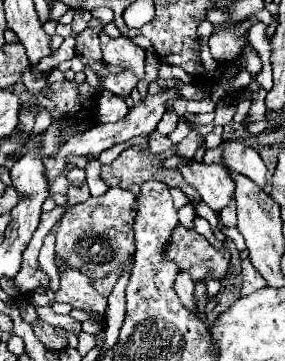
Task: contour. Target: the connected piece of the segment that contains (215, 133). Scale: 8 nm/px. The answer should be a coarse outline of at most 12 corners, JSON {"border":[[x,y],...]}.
{"border":[[215,126],[205,138],[207,150],[222,142],[223,127]]}

